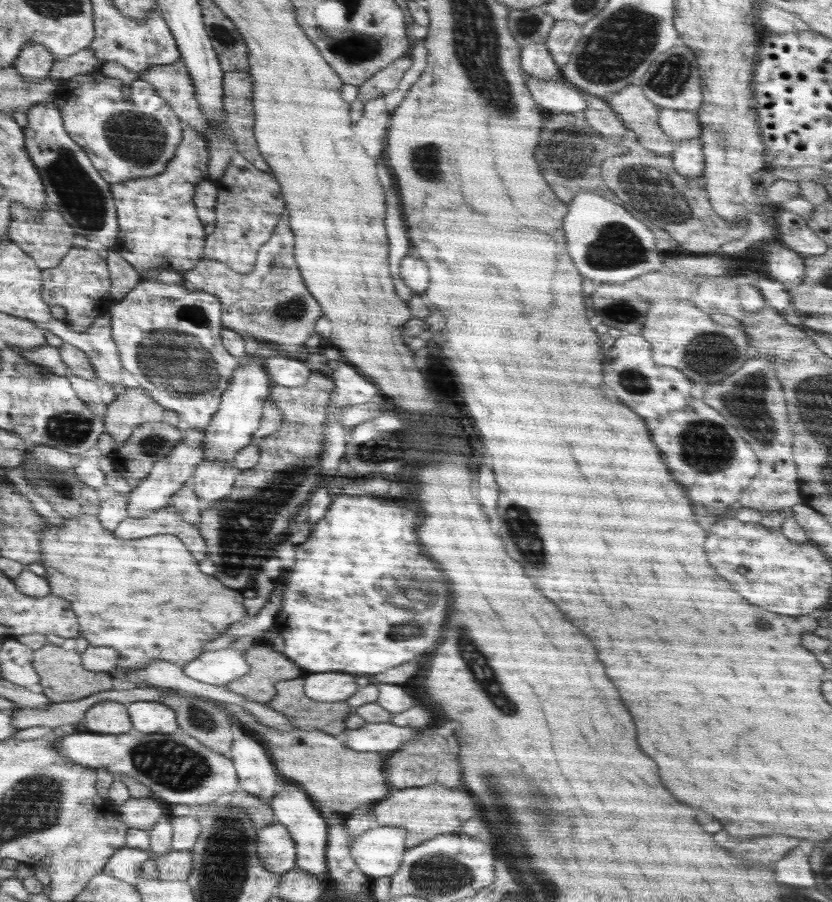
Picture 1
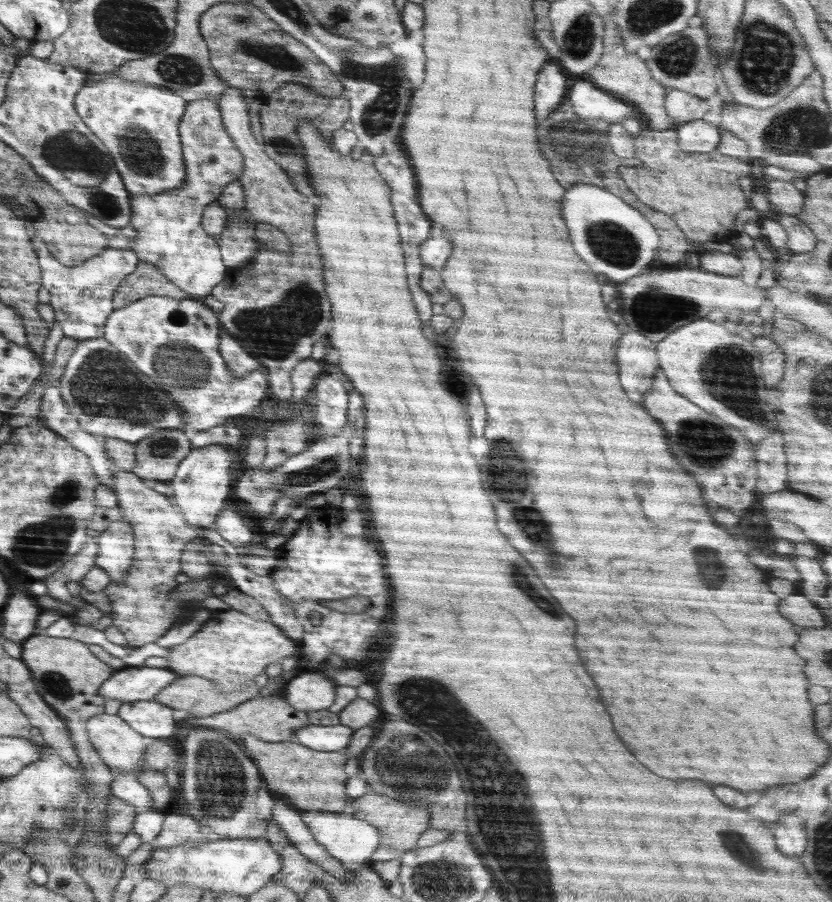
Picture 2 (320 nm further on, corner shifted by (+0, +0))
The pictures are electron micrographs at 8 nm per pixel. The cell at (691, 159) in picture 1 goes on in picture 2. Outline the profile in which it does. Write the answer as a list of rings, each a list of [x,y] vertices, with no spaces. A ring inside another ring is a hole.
[[[703,119],[690,121],[675,129],[677,143],[684,152],[711,153],[720,142],[721,131]]]

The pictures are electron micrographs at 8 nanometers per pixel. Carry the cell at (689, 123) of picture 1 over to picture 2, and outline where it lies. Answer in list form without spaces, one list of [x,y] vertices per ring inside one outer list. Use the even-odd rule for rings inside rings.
[[[678,89],[667,91],[665,107],[676,126],[702,119],[710,114],[710,105],[706,103],[706,99]]]

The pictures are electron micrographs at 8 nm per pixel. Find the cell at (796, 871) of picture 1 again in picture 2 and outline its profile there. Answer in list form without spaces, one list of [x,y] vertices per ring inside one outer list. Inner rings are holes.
[[[788,816],[788,818],[782,818],[780,822],[772,824],[772,834],[776,836],[778,850],[788,856],[802,854],[806,848],[804,820],[798,816]]]

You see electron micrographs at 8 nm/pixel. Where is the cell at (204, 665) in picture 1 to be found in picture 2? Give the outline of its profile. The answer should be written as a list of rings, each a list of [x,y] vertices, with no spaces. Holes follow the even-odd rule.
[[[126,667],[115,671],[110,680],[100,688],[104,698],[122,703],[154,700],[156,694],[171,685],[181,674],[168,668]]]

